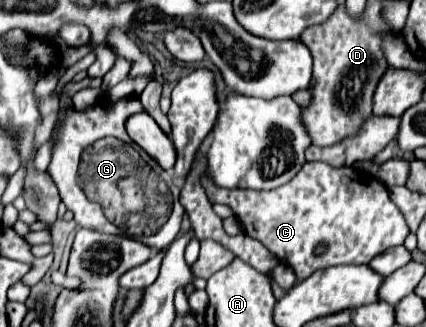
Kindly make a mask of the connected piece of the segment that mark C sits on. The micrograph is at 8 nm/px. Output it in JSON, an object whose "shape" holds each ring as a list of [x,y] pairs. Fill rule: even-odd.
{"shape":[[[307,162],[293,180],[275,190],[215,190],[207,176],[201,178],[207,196],[215,204],[227,204],[237,214],[243,224],[245,234],[263,242],[263,246],[277,256],[281,262],[289,264],[297,276],[297,280],[309,278],[311,272],[335,266],[335,264],[369,264],[371,258],[385,252],[391,246],[399,246],[405,242],[409,234],[409,226],[401,214],[401,210],[391,202],[387,188],[369,172],[361,168],[333,168],[323,162]],[[317,246],[325,246],[323,254],[317,254]]]}

